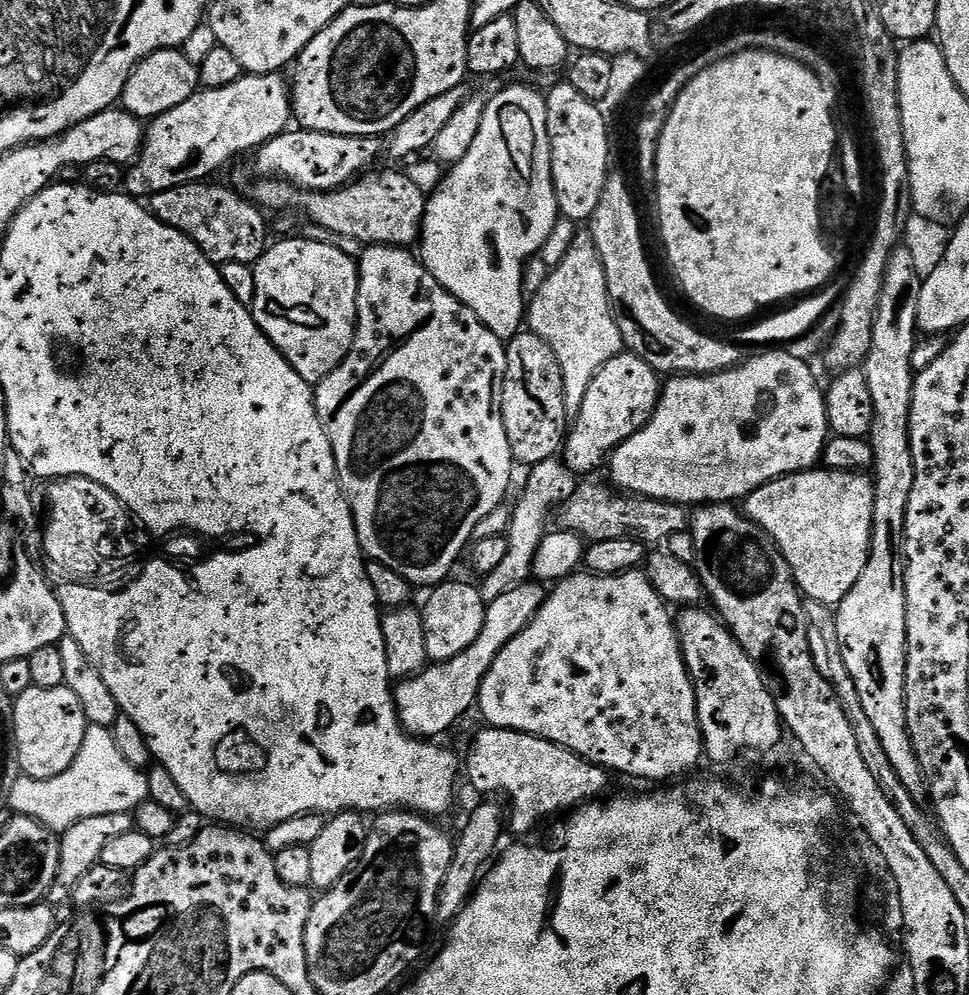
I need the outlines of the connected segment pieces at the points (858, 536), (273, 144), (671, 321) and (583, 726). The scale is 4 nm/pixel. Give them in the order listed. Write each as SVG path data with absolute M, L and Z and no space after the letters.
M831 470L793 472L754 489L742 508L779 546L792 567L792 579L807 599L835 606L850 594L872 545L874 483L867 475Z
M286 130L281 136L268 140L257 148L256 176L276 178L303 188L305 192L335 192L337 188L352 183L362 173L371 169L376 159L386 152L386 144L379 136L347 136L307 130Z
M609 175L602 190L598 210L590 221L590 235L600 255L606 274L608 301L612 304L612 316L624 339L624 347L646 362L658 374L674 376L713 376L735 368L742 355L728 340L707 336L692 324L687 324L668 305L666 297L656 285L648 252L644 249L644 236L640 233L640 216L632 201L632 192L622 177Z
M580 570L576 575L559 581L545 595L544 605L538 609L534 619L525 626L522 634L518 634L508 642L498 654L498 658L494 658L480 687L478 712L484 715L483 723L493 728L525 732L549 740L578 754L589 764L596 764L613 773L625 772L626 775L637 776L640 780L664 780L660 782L676 782L687 777L689 775L687 772L699 762L700 756L702 760L705 755L704 741L700 734L696 709L696 688L684 665L684 655L680 649L680 640L676 637L673 613L668 612L671 612L669 605L665 604L658 590L654 590L654 586L648 581L647 575L640 570L623 572L617 576L593 576L587 571Z

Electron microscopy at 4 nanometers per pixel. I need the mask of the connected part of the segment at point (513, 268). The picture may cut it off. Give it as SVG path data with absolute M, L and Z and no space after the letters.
M512 84L485 103L482 126L478 126L470 150L447 169L436 191L427 197L418 256L424 269L451 296L465 304L498 339L507 342L513 340L526 324L524 268L529 260L539 257L542 246L546 246L546 238L550 238L550 230L554 230L559 219L546 126L546 99L535 87Z

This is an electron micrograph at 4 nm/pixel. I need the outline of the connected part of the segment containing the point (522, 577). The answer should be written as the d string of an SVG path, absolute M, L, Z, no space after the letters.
M549 462L546 464L531 465L528 477L524 480L524 489L516 500L516 509L513 507L508 521L508 549L506 558L490 574L479 581L478 587L485 604L494 602L494 598L502 598L518 586L529 583L533 579L532 559L538 550L538 546L546 535L544 523L548 515L555 513L557 509L576 492L578 487L577 473L572 472L563 462Z

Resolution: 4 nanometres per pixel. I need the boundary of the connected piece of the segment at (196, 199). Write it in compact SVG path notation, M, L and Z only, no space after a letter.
M216 182L183 184L174 186L174 190L162 190L162 194L151 196L150 211L166 226L189 236L212 264L242 262L255 265L270 244L265 213L247 195L239 196L232 188L212 183Z

